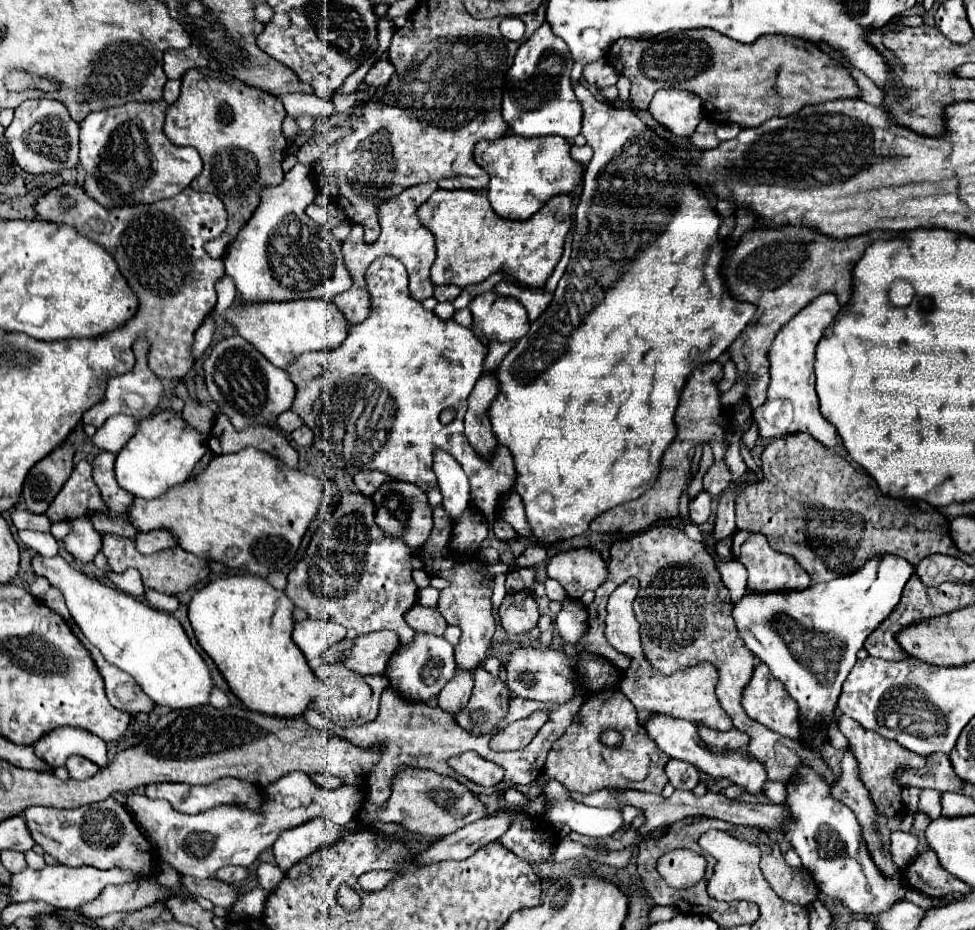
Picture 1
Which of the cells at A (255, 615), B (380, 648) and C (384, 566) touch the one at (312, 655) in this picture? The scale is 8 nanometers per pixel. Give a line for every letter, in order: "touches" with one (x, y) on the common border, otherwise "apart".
A: touches (297, 645)
B: touches (332, 645)
C: touches (328, 620)

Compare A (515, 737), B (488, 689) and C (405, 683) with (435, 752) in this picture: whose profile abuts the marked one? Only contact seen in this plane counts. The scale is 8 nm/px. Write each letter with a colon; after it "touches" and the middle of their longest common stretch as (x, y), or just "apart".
A: touches (491, 747)
B: touches (469, 731)
C: touches (403, 697)

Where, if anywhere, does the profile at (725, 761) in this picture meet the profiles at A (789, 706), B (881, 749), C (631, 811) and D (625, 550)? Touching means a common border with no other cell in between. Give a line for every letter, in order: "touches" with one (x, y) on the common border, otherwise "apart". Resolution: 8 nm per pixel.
A: apart
B: apart
C: apart
D: touches (759, 762)

